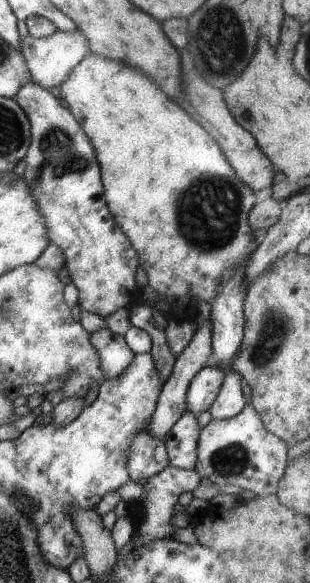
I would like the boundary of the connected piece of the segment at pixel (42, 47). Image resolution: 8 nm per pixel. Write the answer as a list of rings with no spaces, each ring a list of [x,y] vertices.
[[[56,30],[55,34],[47,37],[33,38],[25,36],[21,39],[21,55],[25,58],[25,66],[31,74],[31,80],[41,88],[56,92],[59,84],[71,74],[71,70],[79,64],[79,61],[87,55],[87,44],[83,34],[79,30]]]

